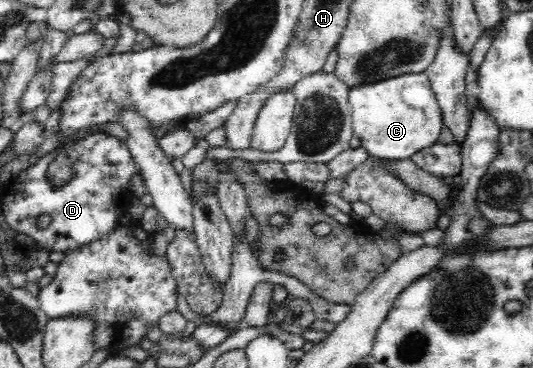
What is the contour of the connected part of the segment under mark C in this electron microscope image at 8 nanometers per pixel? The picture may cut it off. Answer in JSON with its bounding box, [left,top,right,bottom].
[347,72,441,159]

